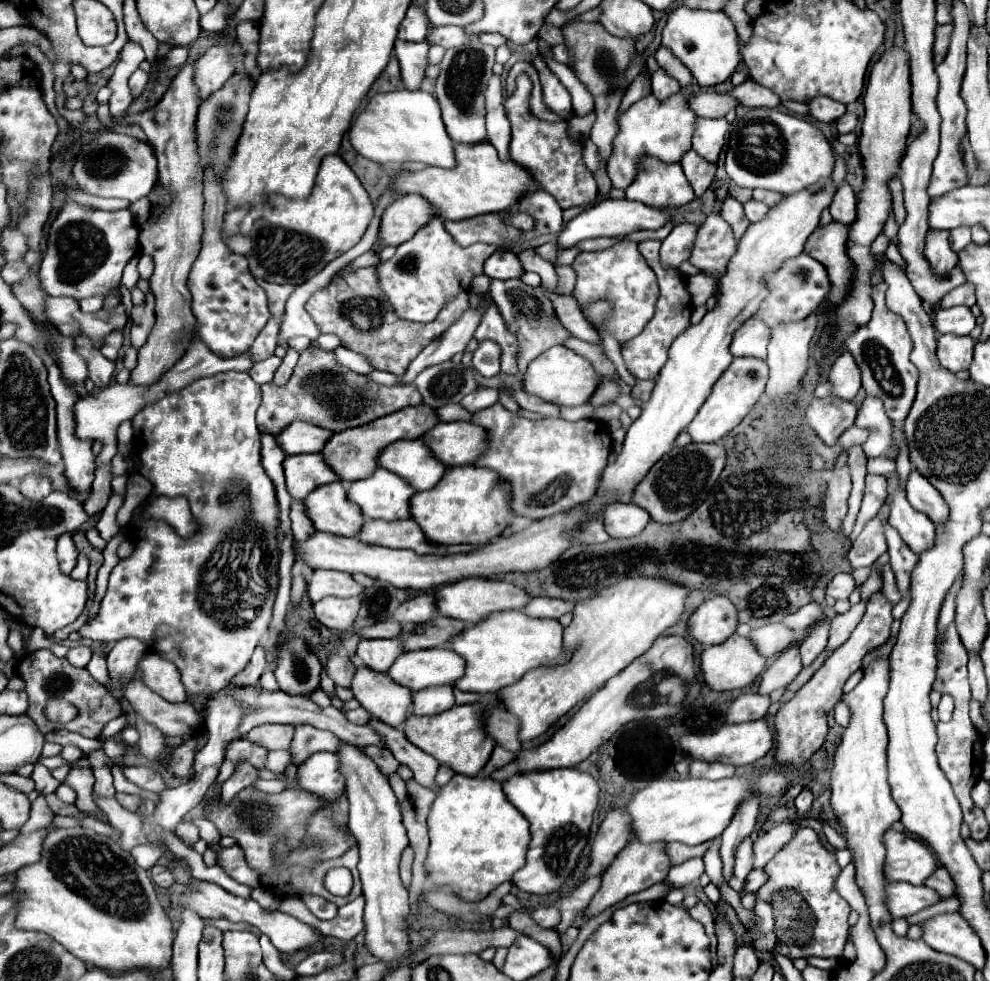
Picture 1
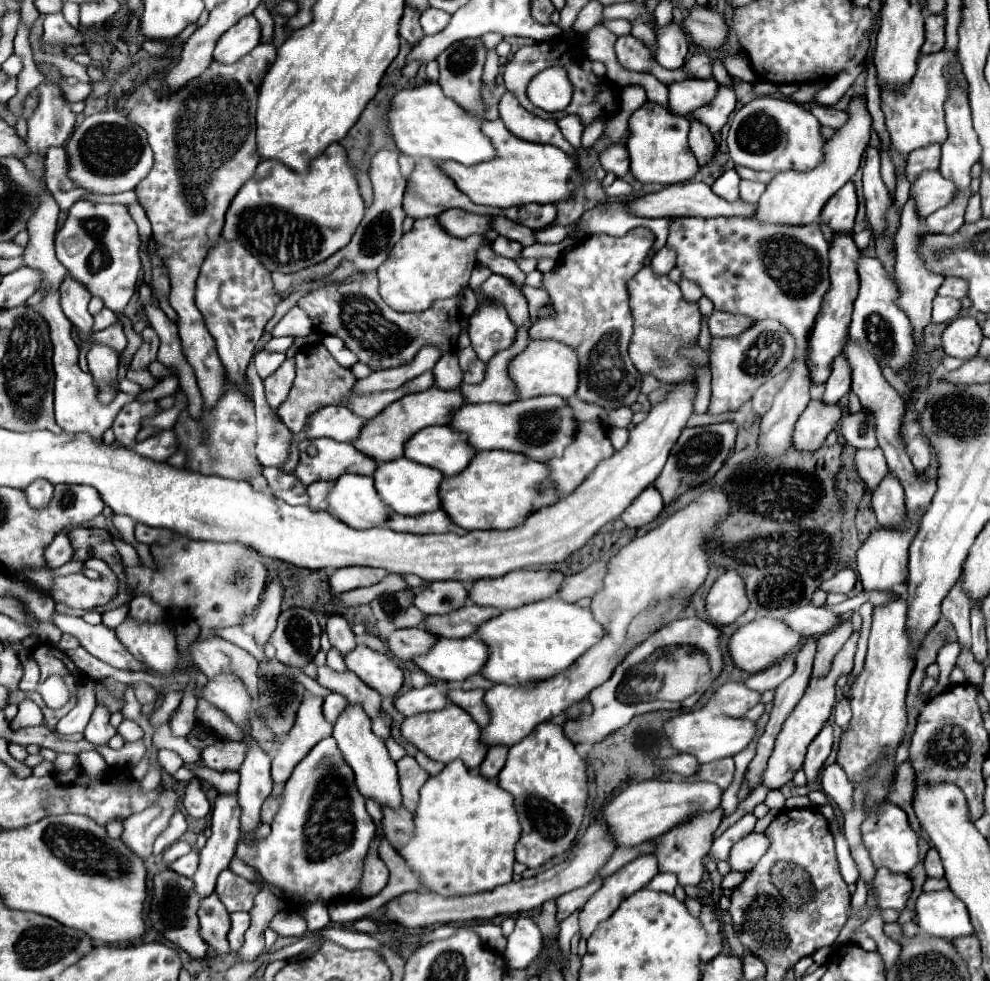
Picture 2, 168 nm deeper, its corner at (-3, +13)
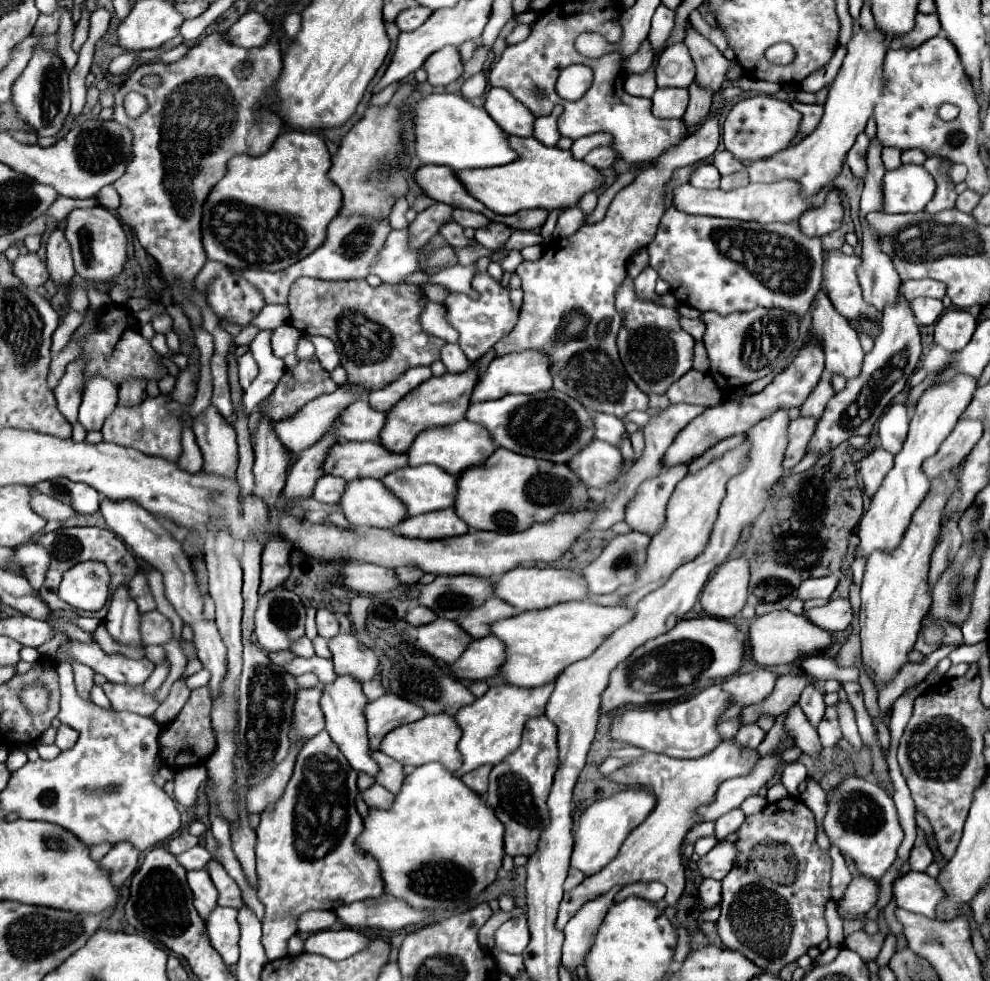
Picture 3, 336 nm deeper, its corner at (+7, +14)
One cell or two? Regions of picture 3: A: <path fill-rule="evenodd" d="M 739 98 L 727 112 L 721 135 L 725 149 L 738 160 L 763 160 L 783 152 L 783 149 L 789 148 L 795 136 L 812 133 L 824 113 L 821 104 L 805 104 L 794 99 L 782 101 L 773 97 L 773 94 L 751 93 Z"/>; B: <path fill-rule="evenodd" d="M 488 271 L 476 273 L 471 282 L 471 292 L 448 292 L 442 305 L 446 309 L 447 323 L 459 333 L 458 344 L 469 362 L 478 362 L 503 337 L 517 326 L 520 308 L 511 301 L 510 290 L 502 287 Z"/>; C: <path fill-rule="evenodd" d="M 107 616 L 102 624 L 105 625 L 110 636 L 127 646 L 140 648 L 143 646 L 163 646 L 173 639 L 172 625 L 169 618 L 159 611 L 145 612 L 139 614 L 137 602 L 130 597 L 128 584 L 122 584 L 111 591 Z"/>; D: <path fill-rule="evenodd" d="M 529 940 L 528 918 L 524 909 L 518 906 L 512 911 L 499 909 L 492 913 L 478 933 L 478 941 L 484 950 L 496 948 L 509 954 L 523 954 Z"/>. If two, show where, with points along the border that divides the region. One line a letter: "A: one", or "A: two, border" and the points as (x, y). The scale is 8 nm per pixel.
A: two, border (790, 101), (789, 103), (801, 116), (797, 130), (799, 135)
B: one
C: two, border (140, 614), (139, 631), (140, 641), (143, 645)
D: two, border (524, 913), (516, 917), (509, 917), (494, 931), (494, 947)

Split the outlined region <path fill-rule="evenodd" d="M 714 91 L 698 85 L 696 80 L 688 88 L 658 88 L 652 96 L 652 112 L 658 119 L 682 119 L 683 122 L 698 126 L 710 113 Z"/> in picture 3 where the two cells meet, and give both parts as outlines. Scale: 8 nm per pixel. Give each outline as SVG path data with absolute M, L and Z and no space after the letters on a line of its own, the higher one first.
M696 80L688 87L689 101L683 122L698 126L710 113L711 101L714 91L698 85Z
M658 88L652 96L653 115L658 119L682 119L688 101L688 88Z

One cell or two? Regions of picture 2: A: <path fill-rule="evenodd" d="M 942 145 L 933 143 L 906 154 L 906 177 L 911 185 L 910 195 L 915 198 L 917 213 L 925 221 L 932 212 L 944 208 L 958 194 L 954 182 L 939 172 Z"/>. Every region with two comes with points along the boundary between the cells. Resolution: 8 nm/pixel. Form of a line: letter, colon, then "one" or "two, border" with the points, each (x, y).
A: two, border (937, 169), (924, 170), (911, 185)

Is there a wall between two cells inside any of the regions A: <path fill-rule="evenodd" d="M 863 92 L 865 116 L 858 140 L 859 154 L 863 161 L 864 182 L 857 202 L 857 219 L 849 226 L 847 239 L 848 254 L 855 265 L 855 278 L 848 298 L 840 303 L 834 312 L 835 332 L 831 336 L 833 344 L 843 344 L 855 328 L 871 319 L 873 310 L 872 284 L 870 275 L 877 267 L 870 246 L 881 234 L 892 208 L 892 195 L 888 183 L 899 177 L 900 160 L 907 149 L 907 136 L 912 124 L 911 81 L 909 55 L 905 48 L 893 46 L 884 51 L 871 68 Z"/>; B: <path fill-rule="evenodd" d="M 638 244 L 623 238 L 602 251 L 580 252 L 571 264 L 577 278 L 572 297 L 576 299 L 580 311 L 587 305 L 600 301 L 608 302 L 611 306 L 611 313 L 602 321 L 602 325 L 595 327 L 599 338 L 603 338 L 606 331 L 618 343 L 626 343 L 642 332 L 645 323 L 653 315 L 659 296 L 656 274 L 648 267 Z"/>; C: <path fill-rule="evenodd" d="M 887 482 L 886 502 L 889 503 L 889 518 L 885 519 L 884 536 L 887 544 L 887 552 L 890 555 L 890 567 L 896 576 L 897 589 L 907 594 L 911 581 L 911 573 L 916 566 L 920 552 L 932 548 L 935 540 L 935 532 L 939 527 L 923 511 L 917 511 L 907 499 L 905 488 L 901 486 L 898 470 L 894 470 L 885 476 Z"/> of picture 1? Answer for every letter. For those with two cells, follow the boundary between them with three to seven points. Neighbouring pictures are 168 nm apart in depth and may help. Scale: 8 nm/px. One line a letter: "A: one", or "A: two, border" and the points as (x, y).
A: one
B: one
C: two, border (888, 519), (897, 530), (901, 540), (918, 556)

